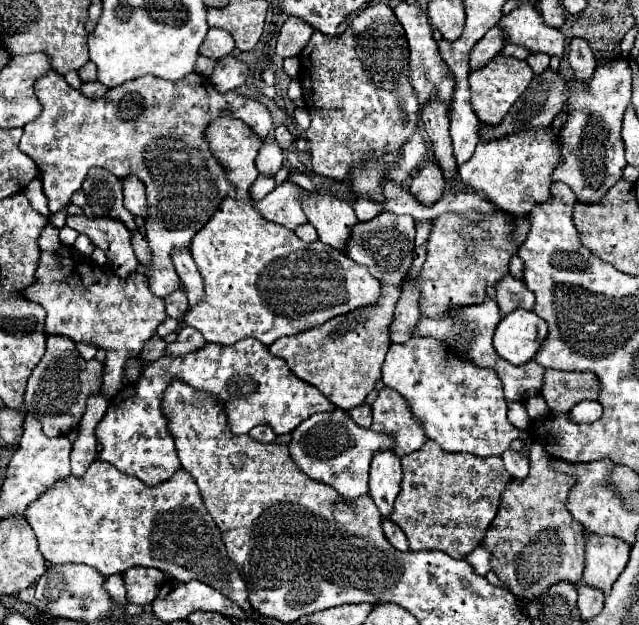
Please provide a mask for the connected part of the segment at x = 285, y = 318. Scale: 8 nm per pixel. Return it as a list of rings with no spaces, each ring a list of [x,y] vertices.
[[[228,110],[208,124],[204,138],[210,144],[210,152],[224,168],[226,180],[234,184],[236,198],[230,196],[224,198],[218,212],[192,238],[190,252],[204,278],[206,296],[184,316],[184,322],[188,326],[200,330],[208,342],[218,342],[228,346],[228,344],[236,344],[246,336],[252,336],[262,344],[270,346],[274,340],[282,336],[292,336],[306,328],[316,328],[334,316],[376,302],[380,294],[380,282],[368,272],[366,266],[358,266],[344,252],[338,252],[322,244],[320,240],[310,244],[302,242],[300,238],[296,238],[292,230],[266,220],[260,214],[260,210],[256,210],[256,204],[250,198],[250,186],[258,178],[254,160],[260,148],[264,146],[264,138],[254,134],[252,128],[248,128],[248,124],[244,124],[242,120],[236,120],[232,114],[228,114]]]

